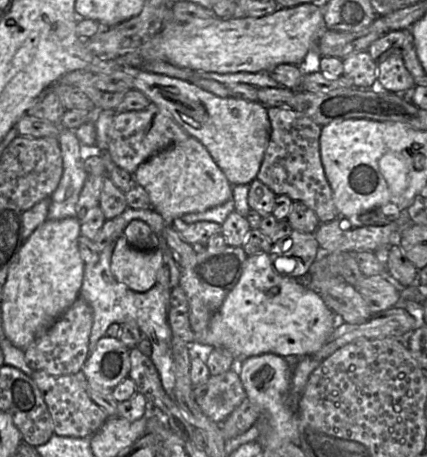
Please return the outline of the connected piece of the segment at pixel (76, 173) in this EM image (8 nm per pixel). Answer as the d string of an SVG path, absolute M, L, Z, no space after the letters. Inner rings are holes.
M61 128L58 137L63 159L63 174L52 194L48 210L49 220L76 217L76 205L83 185L89 176L84 168L83 150L75 129Z

